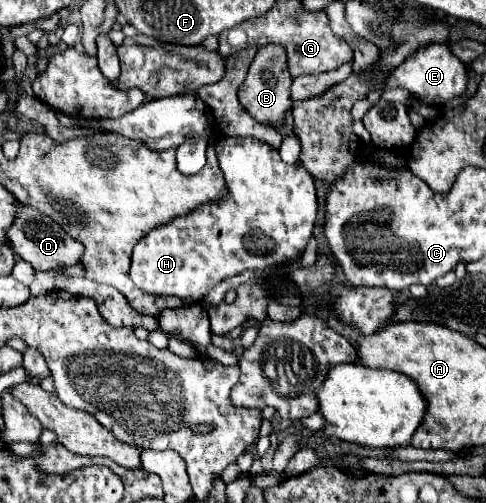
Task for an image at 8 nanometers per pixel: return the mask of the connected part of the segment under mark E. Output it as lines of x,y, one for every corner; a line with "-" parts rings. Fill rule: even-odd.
426,44
424,48
418,48
412,56
408,56
394,72
386,78
384,88
404,88
414,98
418,98
424,104
440,106
450,98
460,96
466,90
466,66
452,54
448,44

